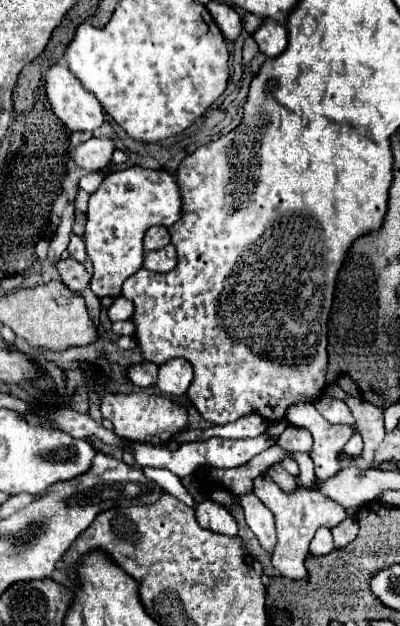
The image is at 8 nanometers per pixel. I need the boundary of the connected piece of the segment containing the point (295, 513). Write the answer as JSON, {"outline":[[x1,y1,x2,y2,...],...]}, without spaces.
{"outline":[[262,473,260,477,254,479,254,493,258,499,276,515,276,529,278,529,278,541,274,547,274,557,272,557,272,567,278,575,288,577,288,579,306,579,308,571,304,567,304,559,308,555,308,545,320,525,326,527,336,527,340,521,348,517,344,507,340,507,334,501,328,501,324,495,298,487,294,493,286,495,276,483,270,483,270,475]]}

